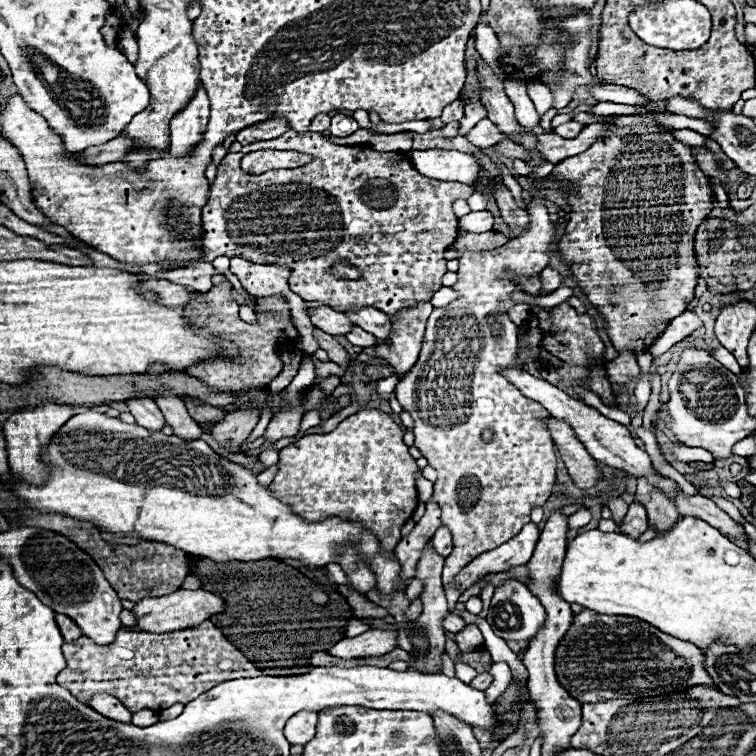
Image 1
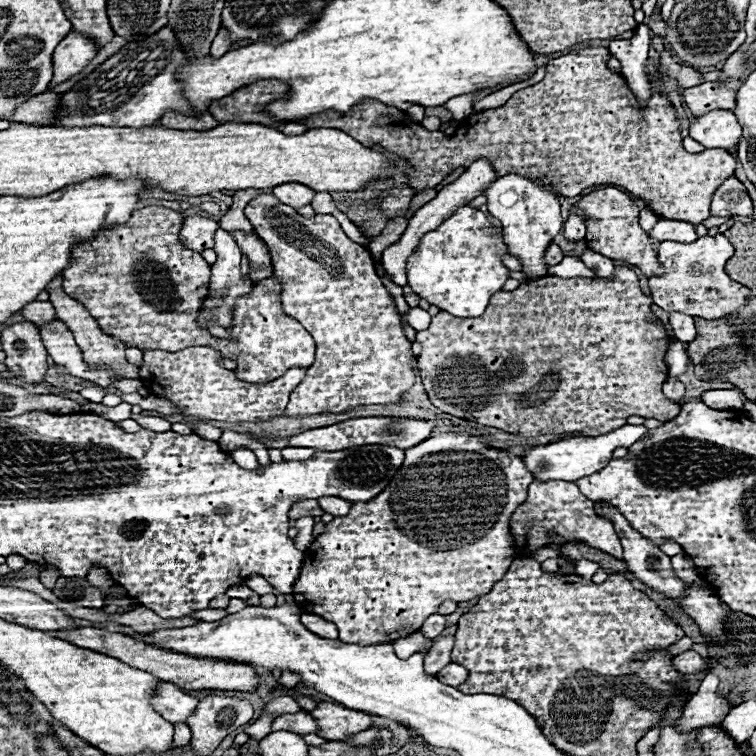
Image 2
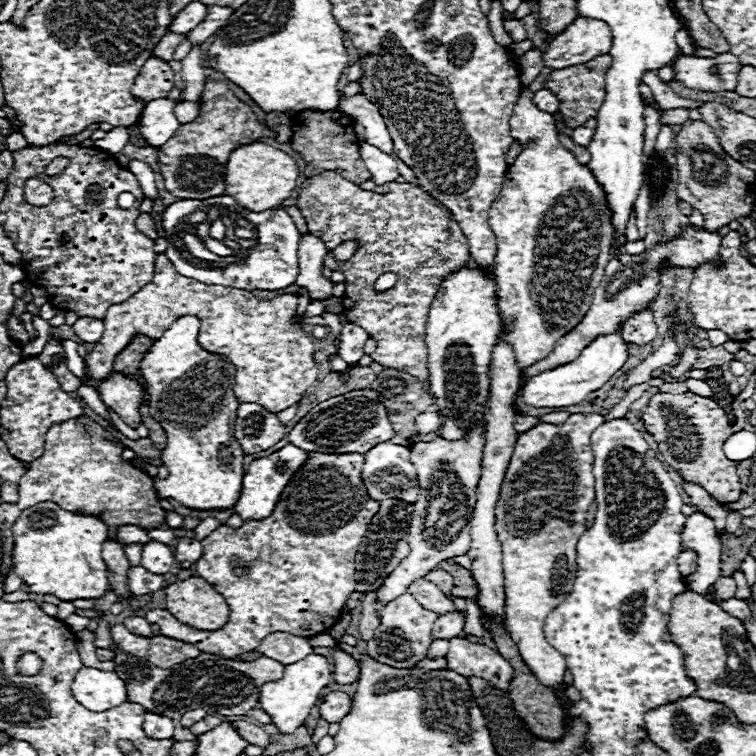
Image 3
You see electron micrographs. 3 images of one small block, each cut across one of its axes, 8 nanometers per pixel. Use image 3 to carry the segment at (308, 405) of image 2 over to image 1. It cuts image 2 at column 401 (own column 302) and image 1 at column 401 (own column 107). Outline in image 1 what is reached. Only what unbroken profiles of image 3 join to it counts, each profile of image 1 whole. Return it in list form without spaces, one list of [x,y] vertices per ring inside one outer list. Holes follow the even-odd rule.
[[[424,302],[400,312],[398,316],[390,316],[396,324],[392,330],[392,340],[376,340],[376,356],[392,364],[398,376],[404,376],[416,364],[424,338],[424,326],[432,308],[434,306],[430,302]]]

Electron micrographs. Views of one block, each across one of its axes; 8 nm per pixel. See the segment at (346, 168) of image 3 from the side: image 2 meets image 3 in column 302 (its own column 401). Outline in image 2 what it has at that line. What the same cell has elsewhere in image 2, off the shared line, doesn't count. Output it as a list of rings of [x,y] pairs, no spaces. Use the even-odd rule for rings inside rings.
[[[604,46],[580,48],[580,50],[574,50],[574,52],[566,54],[566,56],[554,58],[554,60],[548,62],[548,66],[546,66],[546,78],[544,78],[542,82],[538,82],[538,84],[534,84],[534,86],[528,86],[528,88],[524,88],[524,90],[518,90],[518,92],[512,94],[512,98],[510,98],[504,106],[500,106],[500,108],[490,108],[490,110],[486,110],[486,112],[476,112],[476,114],[468,116],[466,120],[460,122],[460,126],[456,128],[454,136],[444,136],[440,130],[430,132],[430,130],[426,130],[422,124],[412,122],[412,118],[410,118],[406,112],[402,112],[402,110],[398,110],[398,108],[384,106],[384,104],[378,102],[378,100],[362,100],[360,104],[356,104],[356,108],[352,108],[352,112],[346,112],[344,116],[340,116],[340,112],[324,112],[324,116],[312,116],[312,120],[294,120],[294,122],[304,124],[308,130],[312,130],[312,128],[336,128],[336,130],[342,130],[342,132],[350,134],[354,140],[358,140],[360,144],[364,144],[364,146],[368,146],[368,148],[372,148],[374,144],[378,144],[378,146],[386,148],[388,152],[398,154],[400,158],[408,160],[410,168],[404,170],[404,174],[408,176],[408,184],[410,184],[412,188],[416,188],[416,190],[434,188],[434,186],[440,184],[448,174],[452,174],[452,170],[456,170],[456,168],[460,168],[460,166],[462,166],[462,168],[468,168],[468,166],[474,164],[476,160],[486,158],[486,160],[492,160],[492,164],[494,164],[498,176],[506,176],[508,172],[516,172],[516,174],[520,174],[520,176],[532,176],[532,180],[544,180],[544,184],[552,184],[552,192],[556,192],[556,194],[560,194],[560,196],[566,196],[566,198],[574,198],[574,196],[578,196],[582,190],[586,190],[586,188],[590,188],[590,186],[620,186],[620,188],[624,188],[626,192],[630,192],[632,196],[644,200],[646,206],[648,206],[652,212],[656,212],[656,216],[660,216],[660,218],[684,220],[684,222],[690,222],[690,224],[700,224],[700,222],[704,222],[704,220],[710,216],[710,200],[712,200],[712,192],[714,192],[728,176],[732,176],[734,170],[736,170],[736,160],[734,160],[734,156],[732,156],[730,152],[722,150],[722,148],[708,148],[708,150],[698,152],[698,154],[690,154],[690,152],[686,152],[686,150],[682,148],[682,136],[680,136],[680,126],[678,126],[680,118],[678,118],[676,108],[672,106],[672,102],[668,100],[666,92],[660,90],[664,82],[662,82],[660,72],[658,72],[658,66],[660,66],[660,64],[658,64],[654,58],[648,58],[648,60],[646,60],[646,76],[650,78],[650,84],[652,84],[652,96],[650,96],[646,108],[642,108],[642,106],[638,104],[634,92],[630,92],[626,78],[624,78],[620,72],[614,72],[614,70],[608,68],[608,60],[610,60],[610,52],[608,52],[608,48],[604,48]]]

